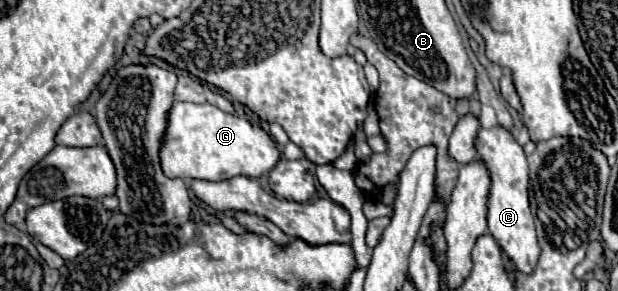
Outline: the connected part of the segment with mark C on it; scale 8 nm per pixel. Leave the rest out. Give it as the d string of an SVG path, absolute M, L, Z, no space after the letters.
M502 126L480 128L476 136L478 160L490 174L490 196L488 196L488 232L496 238L504 254L514 262L520 272L532 272L540 246L534 232L534 218L528 204L528 162L522 146L514 140L512 132Z

